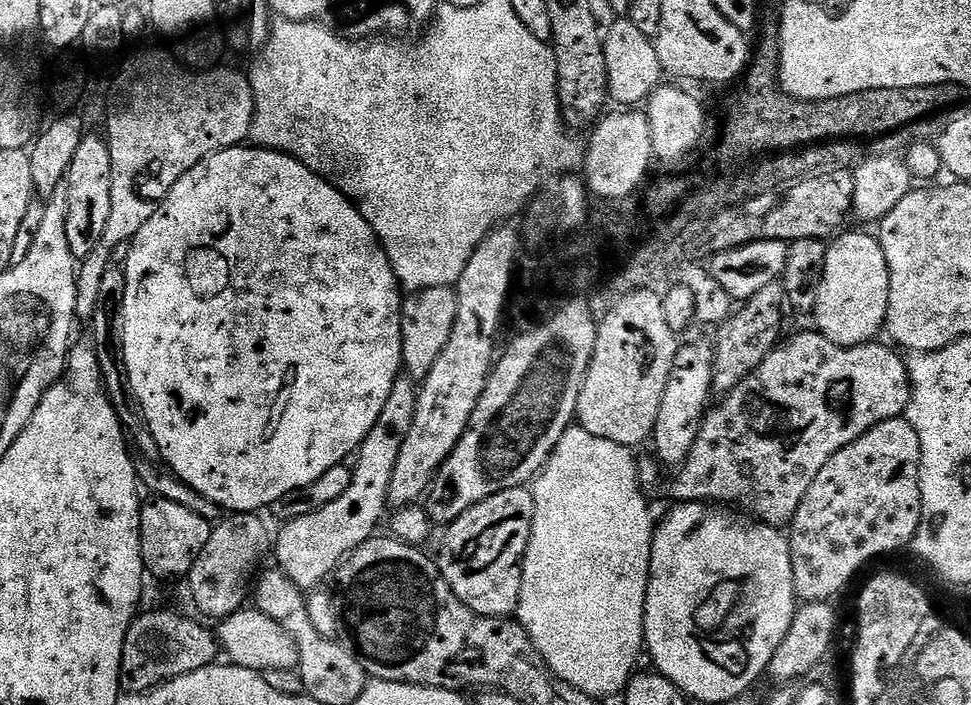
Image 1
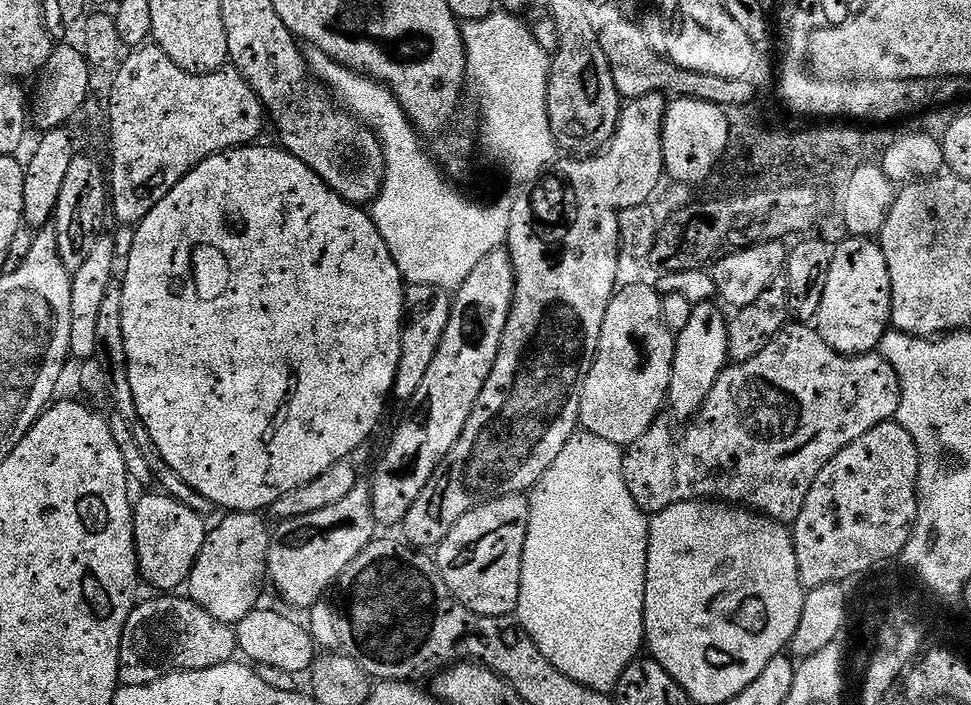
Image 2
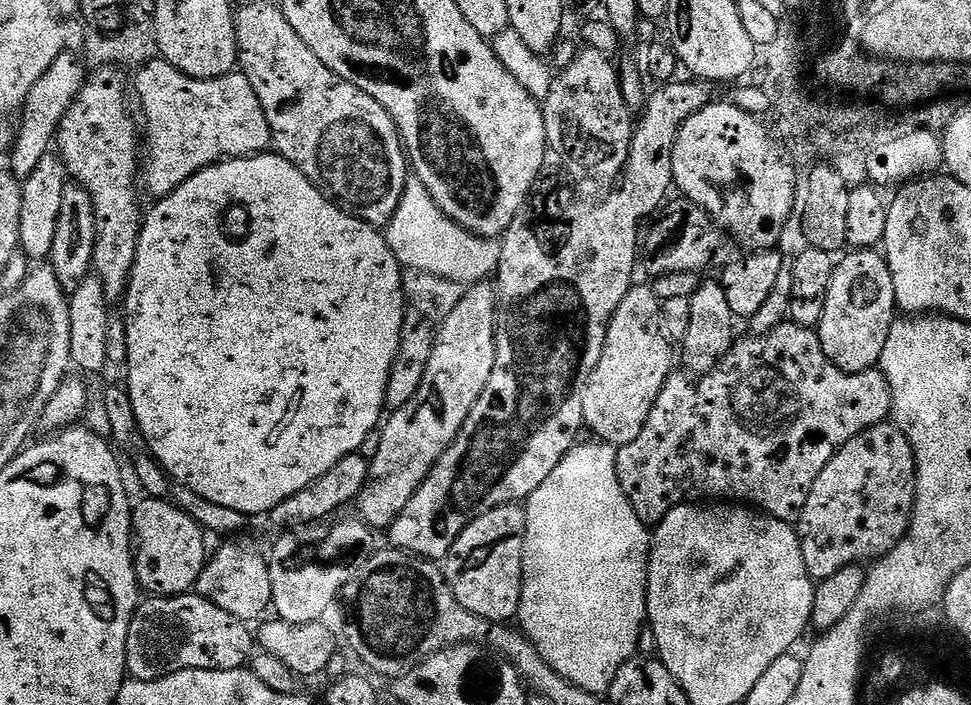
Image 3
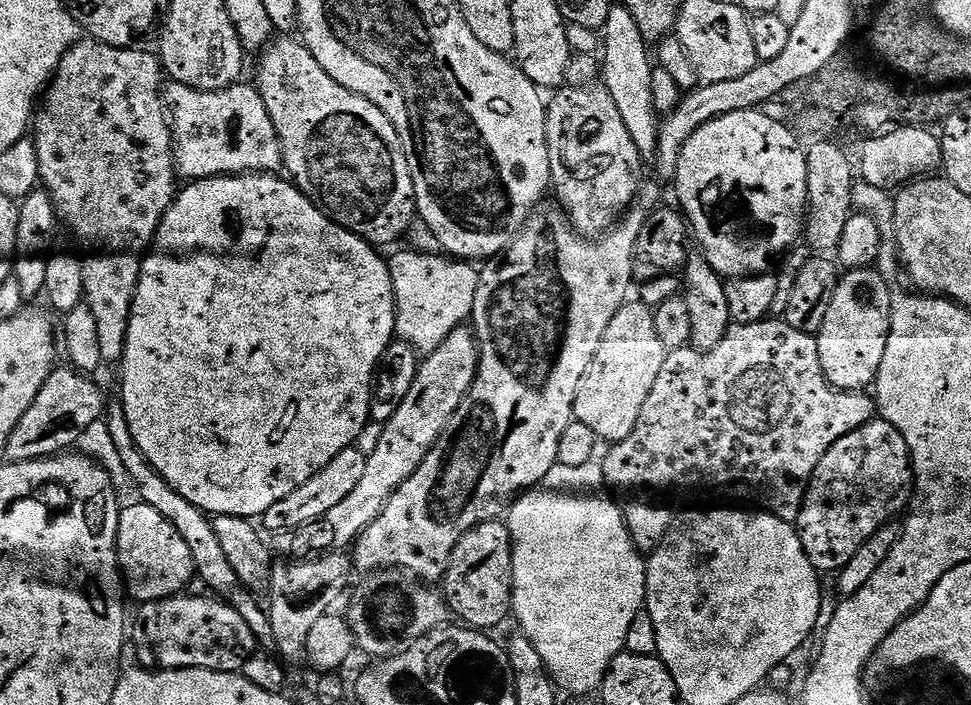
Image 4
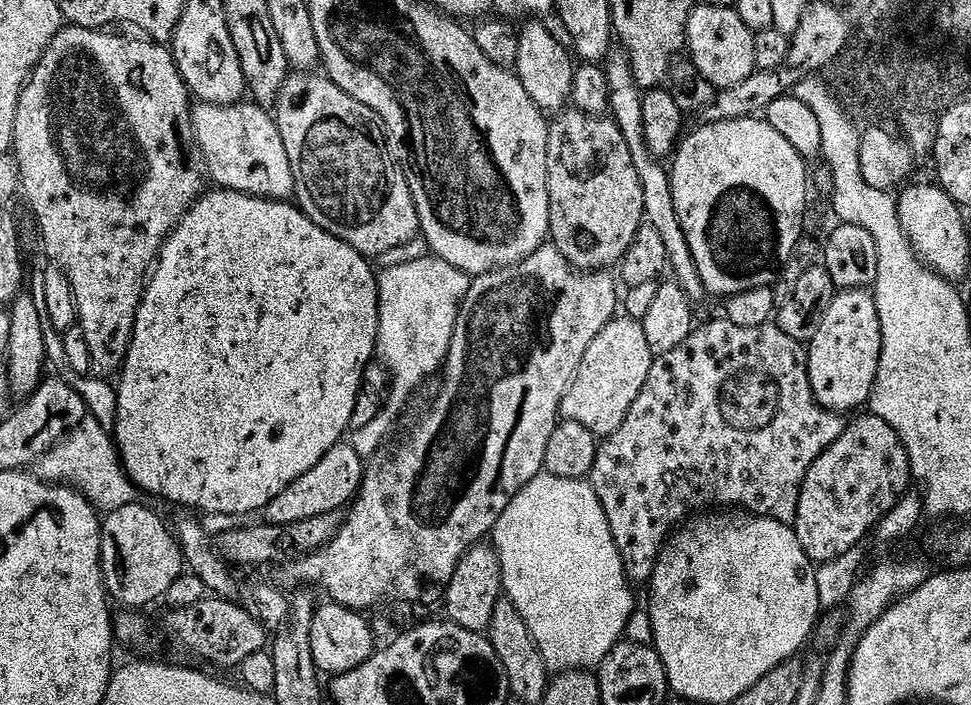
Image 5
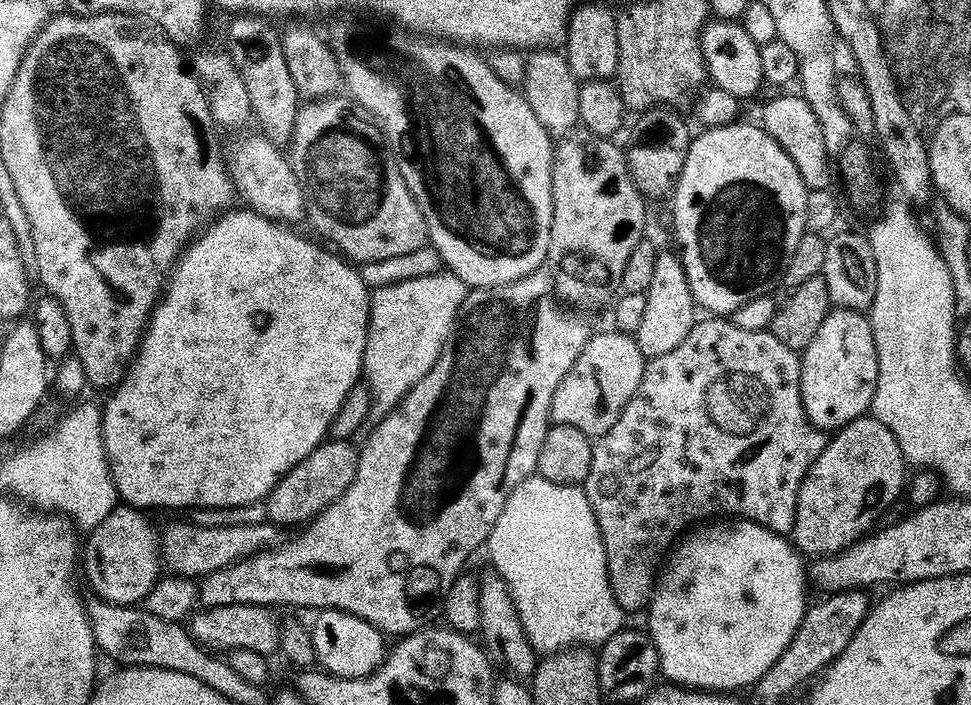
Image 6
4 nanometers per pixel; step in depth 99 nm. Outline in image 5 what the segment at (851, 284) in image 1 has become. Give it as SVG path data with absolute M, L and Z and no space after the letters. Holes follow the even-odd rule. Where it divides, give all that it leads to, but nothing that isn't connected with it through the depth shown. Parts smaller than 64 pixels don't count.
M849 288L837 291L834 302L830 302L830 310L826 310L826 318L822 318L822 326L813 338L808 349L808 373L817 404L821 404L827 412L841 414L855 413L872 399L872 387L876 385L876 375L882 354L882 322L878 316L875 295L862 288Z

